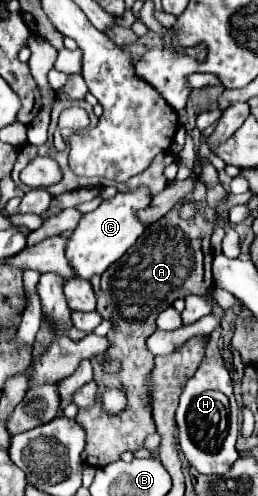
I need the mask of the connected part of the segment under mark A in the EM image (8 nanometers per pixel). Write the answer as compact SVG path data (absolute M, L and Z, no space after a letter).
M196 181L194 183L196 189L192 195L188 195L188 203L200 203L200 211L196 213L194 219L180 219L180 211L178 207L174 207L168 215L164 215L162 219L158 219L156 223L152 223L148 227L148 231L144 231L144 235L128 249L128 255L124 255L124 259L120 259L118 263L112 263L112 267L108 267L108 271L102 273L102 283L100 283L100 295L98 295L98 315L102 319L110 319L112 321L112 329L108 331L106 339L110 341L108 347L108 357L120 359L122 363L122 371L116 375L108 375L102 371L102 367L98 367L96 361L92 361L94 365L94 381L98 383L98 393L102 395L106 389L120 389L126 393L126 409L120 411L118 415L110 415L102 409L102 403L98 401L94 407L90 409L80 409L76 415L76 423L86 431L86 463L92 467L104 467L112 461L118 461L120 455L124 451L136 451L144 447L144 439L156 431L154 427L154 419L150 415L150 407L148 407L148 391L146 391L146 381L150 377L152 371L152 361L154 357L148 355L146 347L144 347L144 339L148 335L152 335L156 331L156 317L160 311L164 311L166 307L170 307L176 299L180 297L188 297L188 295L200 295L210 299L212 303L214 299L214 281L212 281L212 273L210 273L210 263L212 263L212 251L210 251L210 235L216 227L216 211L210 209L206 205L206 187Z

